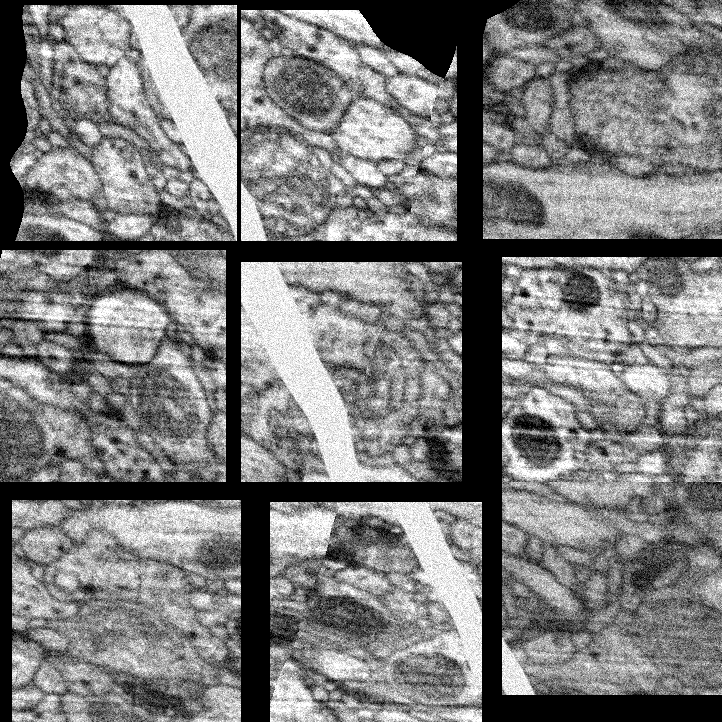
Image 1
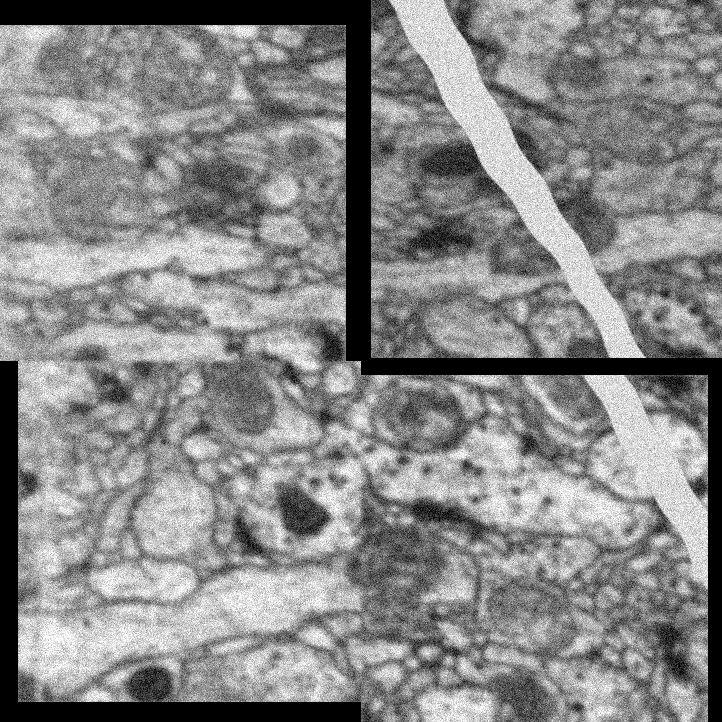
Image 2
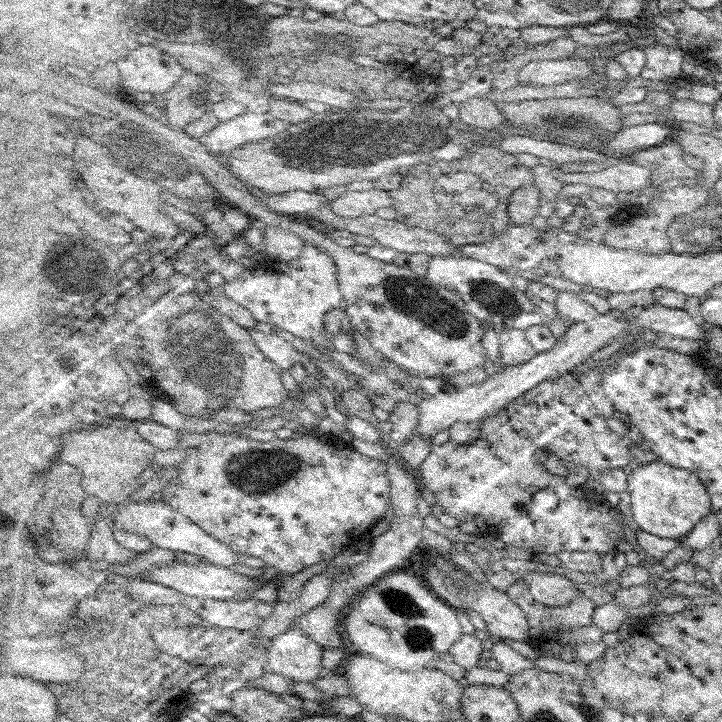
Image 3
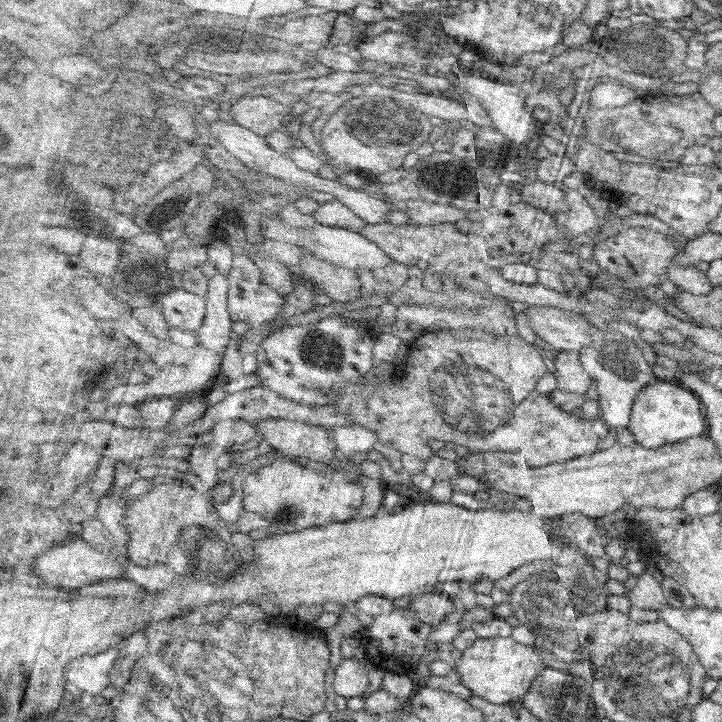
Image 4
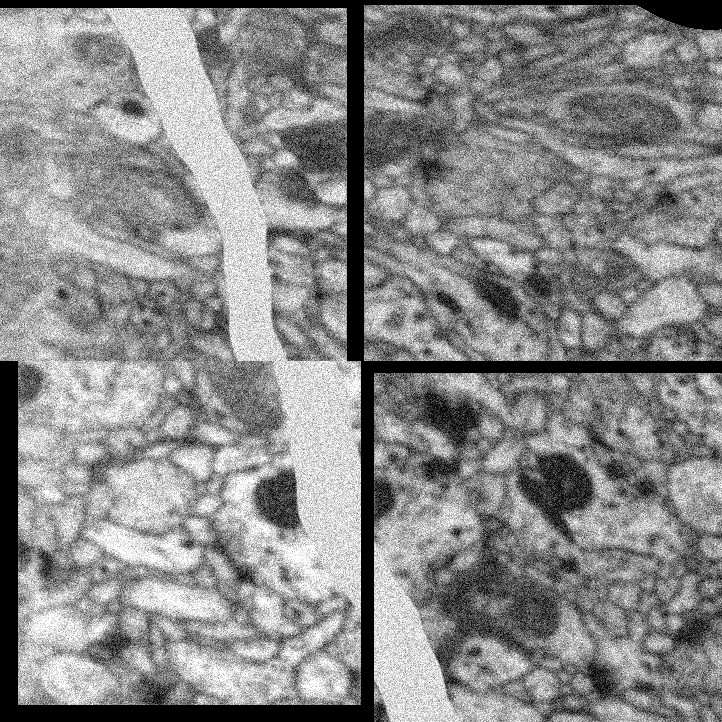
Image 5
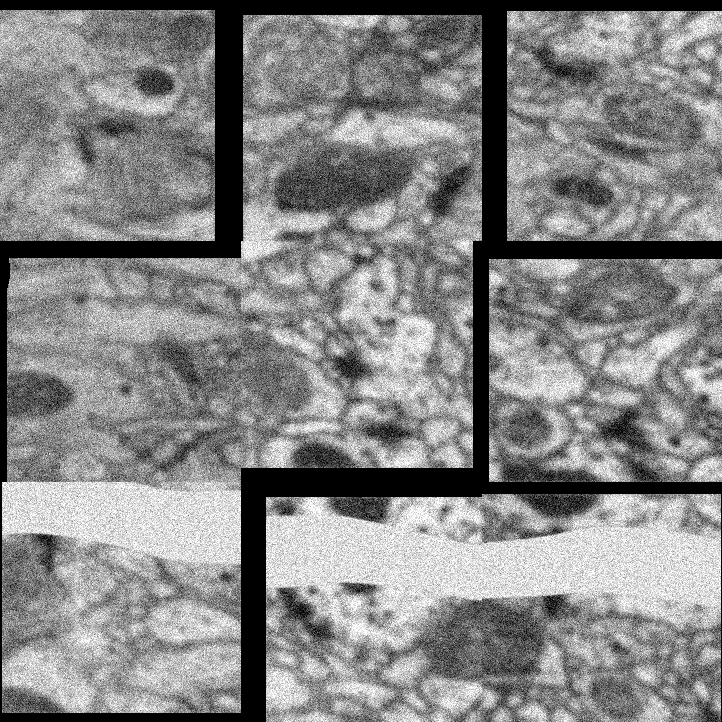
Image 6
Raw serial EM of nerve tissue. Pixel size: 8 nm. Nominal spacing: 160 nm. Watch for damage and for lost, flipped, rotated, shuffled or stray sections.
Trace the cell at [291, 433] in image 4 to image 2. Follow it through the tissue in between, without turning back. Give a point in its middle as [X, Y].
[248, 407]

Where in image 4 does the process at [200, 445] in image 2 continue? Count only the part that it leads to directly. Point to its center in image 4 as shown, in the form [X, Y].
[231, 433]

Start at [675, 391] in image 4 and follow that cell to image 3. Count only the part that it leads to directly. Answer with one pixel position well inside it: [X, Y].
[668, 501]

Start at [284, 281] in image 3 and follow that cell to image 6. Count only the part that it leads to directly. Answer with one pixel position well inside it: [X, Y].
[392, 365]

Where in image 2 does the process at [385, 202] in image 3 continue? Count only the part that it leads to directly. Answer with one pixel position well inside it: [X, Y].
[289, 232]

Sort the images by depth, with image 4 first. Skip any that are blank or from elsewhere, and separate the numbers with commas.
4, 1, 2, 6, 5, 3

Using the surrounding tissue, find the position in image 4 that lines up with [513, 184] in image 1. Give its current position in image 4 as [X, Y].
[368, 582]

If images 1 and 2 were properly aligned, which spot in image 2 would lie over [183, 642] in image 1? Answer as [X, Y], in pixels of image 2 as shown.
[590, 137]

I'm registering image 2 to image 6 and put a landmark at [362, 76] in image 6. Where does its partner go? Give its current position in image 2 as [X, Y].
[248, 80]

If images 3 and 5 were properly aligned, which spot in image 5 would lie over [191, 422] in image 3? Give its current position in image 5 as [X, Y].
[219, 442]

